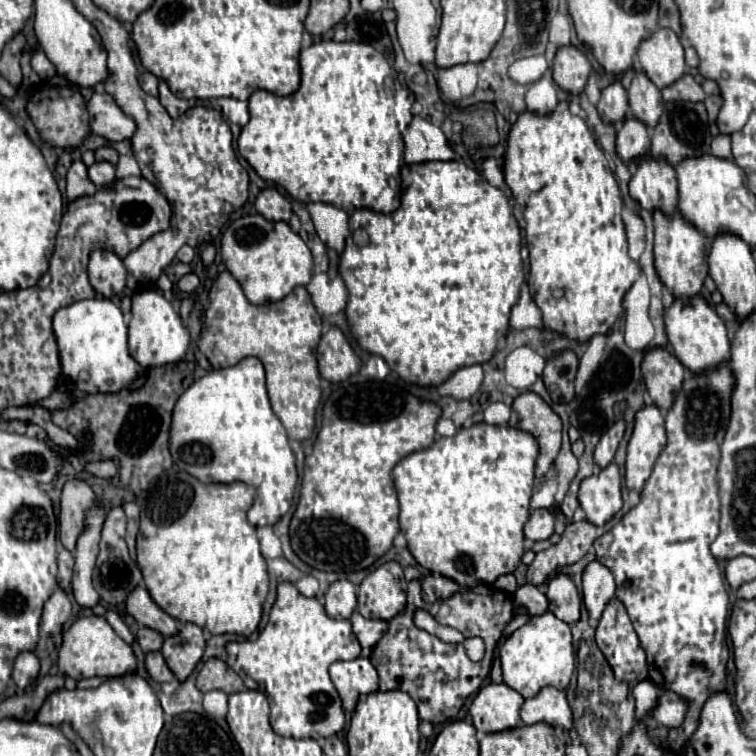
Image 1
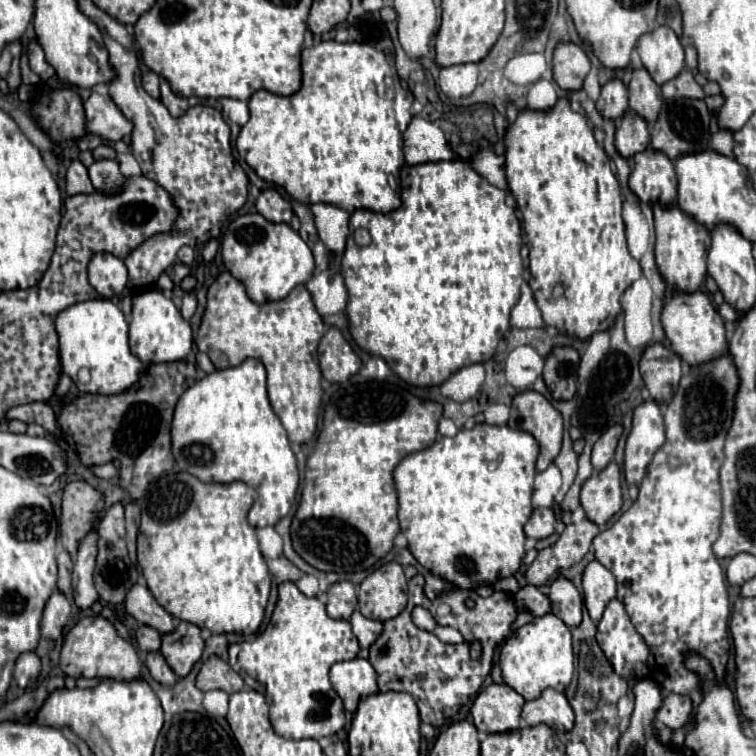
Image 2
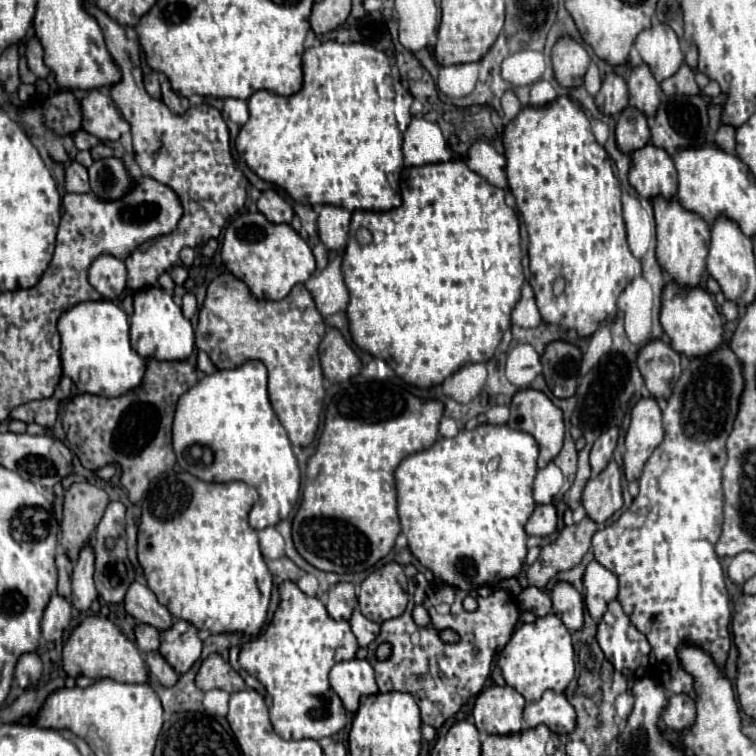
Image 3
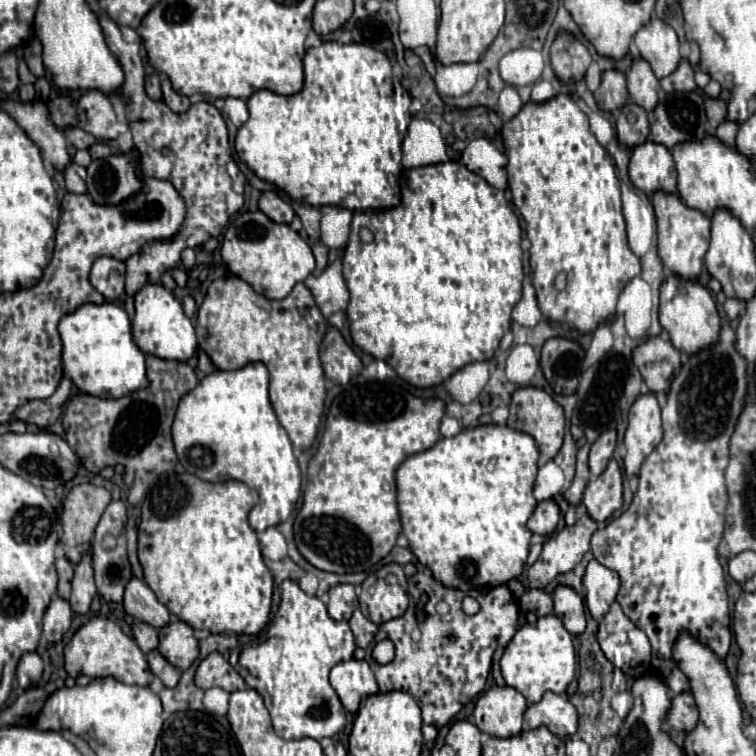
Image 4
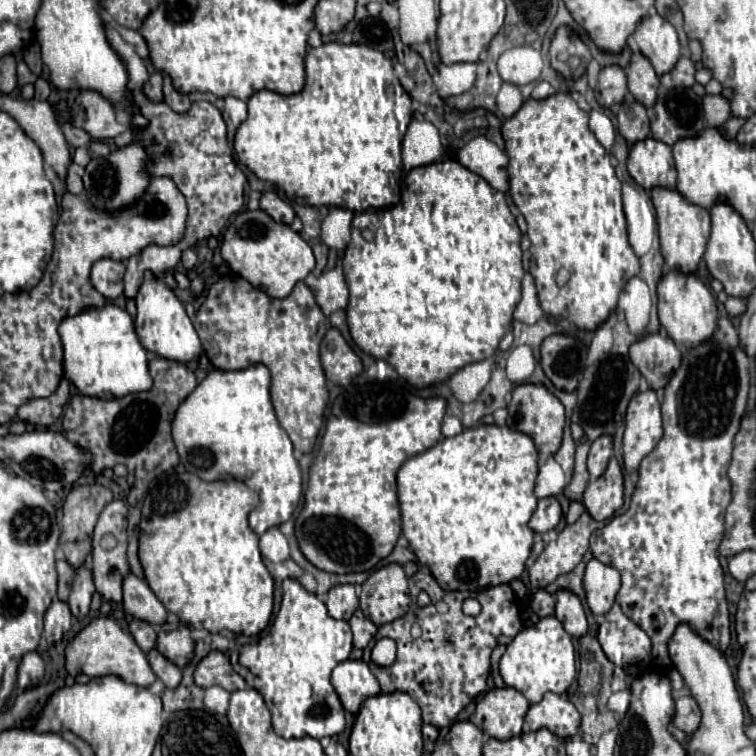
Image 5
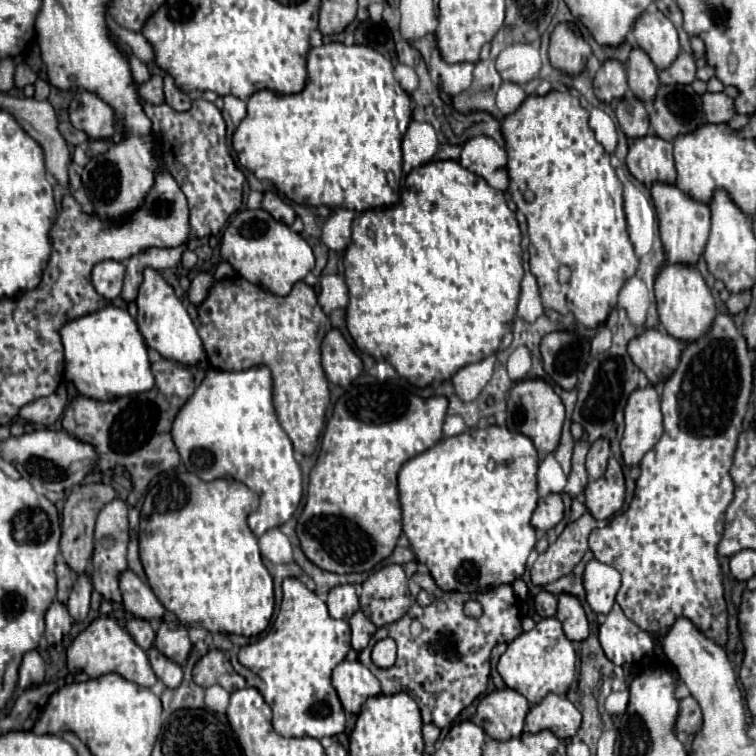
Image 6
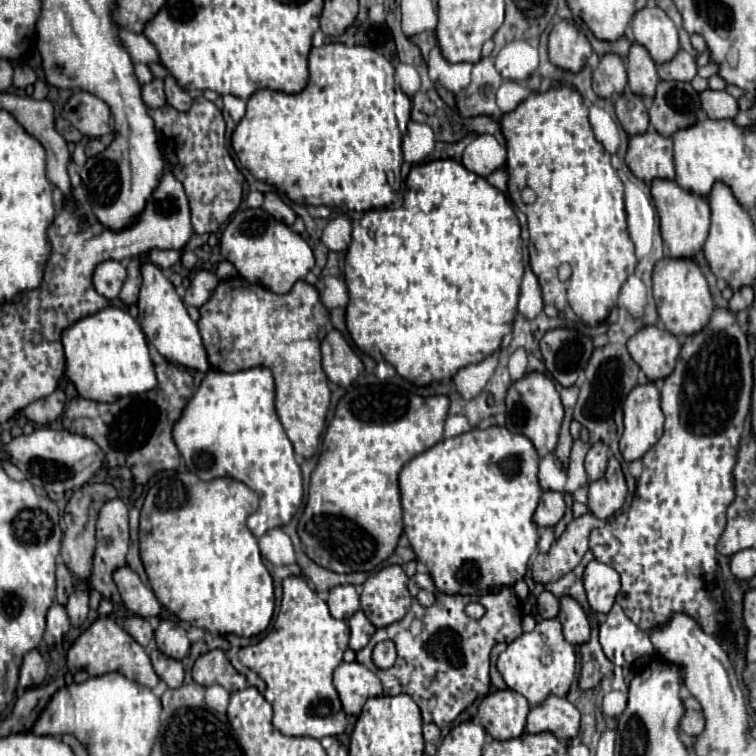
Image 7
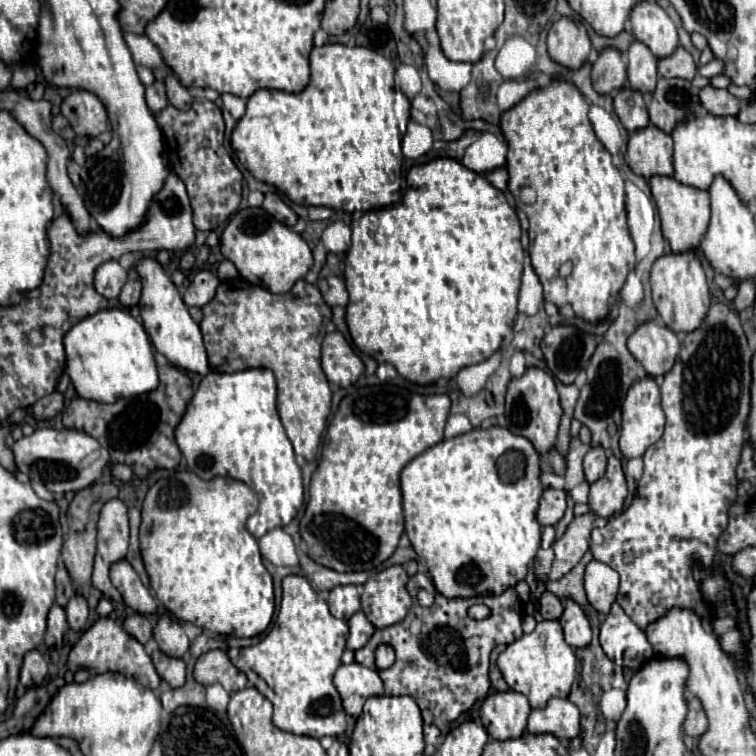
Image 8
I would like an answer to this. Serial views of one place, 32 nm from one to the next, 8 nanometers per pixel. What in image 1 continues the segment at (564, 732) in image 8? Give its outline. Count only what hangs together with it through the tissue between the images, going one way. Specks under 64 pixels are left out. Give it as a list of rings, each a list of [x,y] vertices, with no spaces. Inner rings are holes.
[[[544,686],[534,698],[528,698],[520,710],[520,718],[524,724],[546,722],[554,728],[572,728],[572,710],[566,694],[552,686]]]

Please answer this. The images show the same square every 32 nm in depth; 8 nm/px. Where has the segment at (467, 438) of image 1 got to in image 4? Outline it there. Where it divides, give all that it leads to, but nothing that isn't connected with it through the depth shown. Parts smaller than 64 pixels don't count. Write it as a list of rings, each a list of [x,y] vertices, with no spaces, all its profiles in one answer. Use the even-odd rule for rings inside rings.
[[[486,424],[466,428],[452,438],[440,438],[432,448],[408,456],[398,466],[396,484],[402,532],[410,542],[412,554],[422,566],[432,570],[438,582],[468,592],[482,586],[500,586],[520,576],[532,536],[526,522],[536,508],[532,496],[538,472],[536,462],[538,450],[530,434],[520,434],[508,426]]]

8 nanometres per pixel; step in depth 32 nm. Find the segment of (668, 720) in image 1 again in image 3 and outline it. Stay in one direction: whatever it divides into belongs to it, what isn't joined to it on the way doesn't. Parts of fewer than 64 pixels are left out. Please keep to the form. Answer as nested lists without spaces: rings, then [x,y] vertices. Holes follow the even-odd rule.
[[[674,694],[668,698],[660,720],[672,730],[686,730],[696,720],[696,702],[688,694]]]

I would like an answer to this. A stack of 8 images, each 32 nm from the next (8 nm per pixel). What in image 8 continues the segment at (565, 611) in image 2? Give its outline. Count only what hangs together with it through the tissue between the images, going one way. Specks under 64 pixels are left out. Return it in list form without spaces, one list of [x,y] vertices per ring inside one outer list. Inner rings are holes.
[[[564,602],[564,614],[560,616],[560,624],[564,628],[564,638],[570,646],[582,648],[590,644],[592,638],[590,622],[582,608],[576,606],[576,602]]]

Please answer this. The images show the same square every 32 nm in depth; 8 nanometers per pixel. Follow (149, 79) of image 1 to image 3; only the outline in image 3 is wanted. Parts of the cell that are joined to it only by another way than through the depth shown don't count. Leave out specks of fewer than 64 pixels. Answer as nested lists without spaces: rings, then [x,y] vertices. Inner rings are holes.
[[[150,72],[144,76],[144,86],[146,86],[146,92],[152,96],[152,98],[160,98],[160,82],[158,82],[158,72]]]

